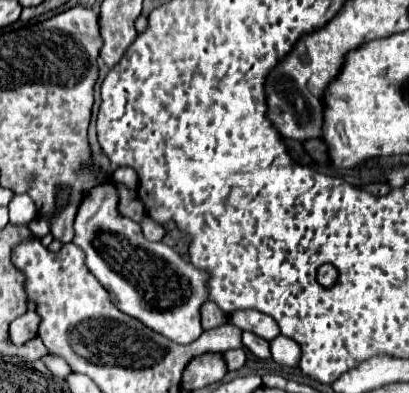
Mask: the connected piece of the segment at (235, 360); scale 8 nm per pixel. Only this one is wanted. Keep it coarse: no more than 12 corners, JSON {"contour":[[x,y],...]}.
{"contour":[[244,349],[222,353],[228,371],[244,365]]}

